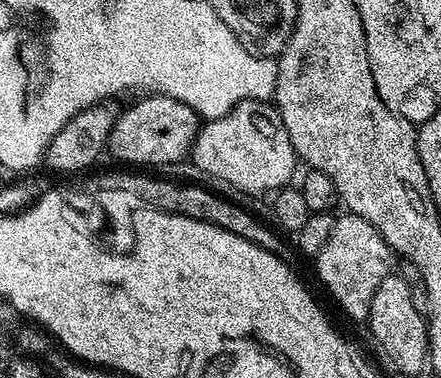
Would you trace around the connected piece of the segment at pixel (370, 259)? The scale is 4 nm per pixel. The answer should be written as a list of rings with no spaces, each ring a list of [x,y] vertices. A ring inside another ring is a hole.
[[[347,212],[346,217],[338,217],[323,249],[317,253],[318,277],[322,285],[334,296],[334,301],[354,321],[365,322],[370,316],[372,295],[385,277],[391,276],[390,257],[392,250],[384,243],[380,231],[360,219],[354,213]]]

